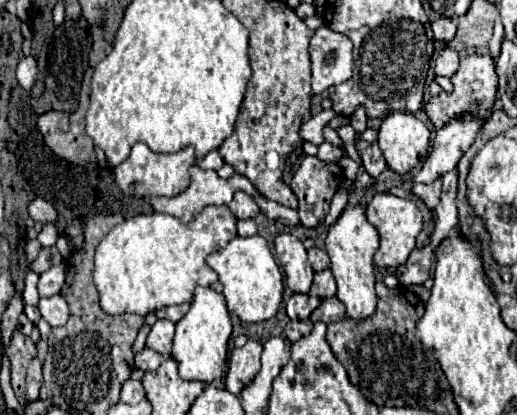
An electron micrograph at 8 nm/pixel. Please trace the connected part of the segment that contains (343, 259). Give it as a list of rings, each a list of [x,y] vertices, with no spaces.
[[[361,206],[347,208],[339,220],[329,228],[325,240],[327,254],[331,258],[331,272],[337,282],[337,298],[347,308],[347,318],[355,324],[363,322],[375,312],[377,296],[375,296],[375,274],[373,274],[373,252],[379,248],[379,234],[367,222],[365,210]]]

